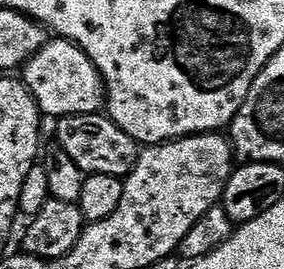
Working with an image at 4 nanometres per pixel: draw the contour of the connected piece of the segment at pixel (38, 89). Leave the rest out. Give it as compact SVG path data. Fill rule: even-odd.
M51 38L21 68L20 78L32 93L39 112L51 115L54 121L69 115L96 115L104 107L104 88L100 73L72 41Z

